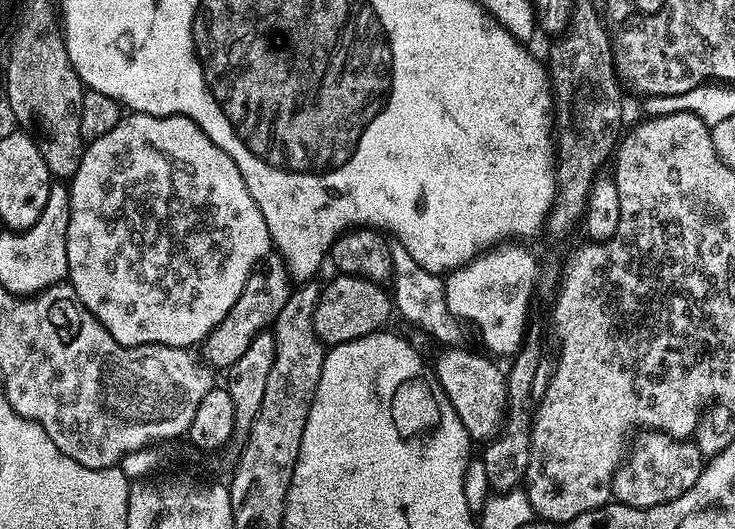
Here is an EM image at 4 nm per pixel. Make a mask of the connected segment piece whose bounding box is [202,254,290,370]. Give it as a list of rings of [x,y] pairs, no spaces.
[[[278,254],[263,256],[258,267],[250,274],[250,278],[246,278],[246,286],[242,286],[238,302],[230,306],[226,318],[222,318],[222,322],[218,322],[218,326],[214,326],[208,336],[204,337],[203,363],[213,369],[231,369],[232,364],[238,362],[238,358],[242,358],[246,350],[250,350],[250,342],[254,342],[257,334],[269,331],[275,325],[278,314],[282,314],[282,306],[286,306],[289,291],[290,277],[284,260]]]

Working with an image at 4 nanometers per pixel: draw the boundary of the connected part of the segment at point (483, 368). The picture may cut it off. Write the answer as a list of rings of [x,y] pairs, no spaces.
[[[449,347],[434,360],[436,377],[442,390],[446,390],[446,398],[450,398],[462,426],[466,426],[469,437],[473,441],[487,442],[499,436],[504,418],[508,415],[508,382],[504,378],[488,380],[488,376],[496,376],[500,372],[496,365],[499,363],[491,355],[483,351],[467,352],[460,347]]]

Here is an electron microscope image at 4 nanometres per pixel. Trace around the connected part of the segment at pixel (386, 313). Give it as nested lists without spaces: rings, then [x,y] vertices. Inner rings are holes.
[[[333,275],[333,280],[326,283],[320,289],[320,297],[314,306],[314,316],[312,326],[316,331],[316,336],[320,339],[321,344],[325,346],[335,346],[345,344],[351,340],[357,340],[363,336],[369,336],[371,332],[381,331],[384,324],[391,316],[394,316],[394,300],[391,295],[381,285],[363,280],[357,276]]]

